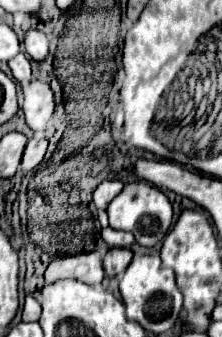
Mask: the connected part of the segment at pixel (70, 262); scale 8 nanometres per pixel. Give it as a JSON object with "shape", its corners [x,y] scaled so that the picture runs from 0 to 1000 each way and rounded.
{"shape":[[[437,742],[329,754],[329,760],[257,760],[203,801],[203,837],[239,831],[383,831],[392,843],[455,843],[473,807],[455,789],[455,754]]]}

